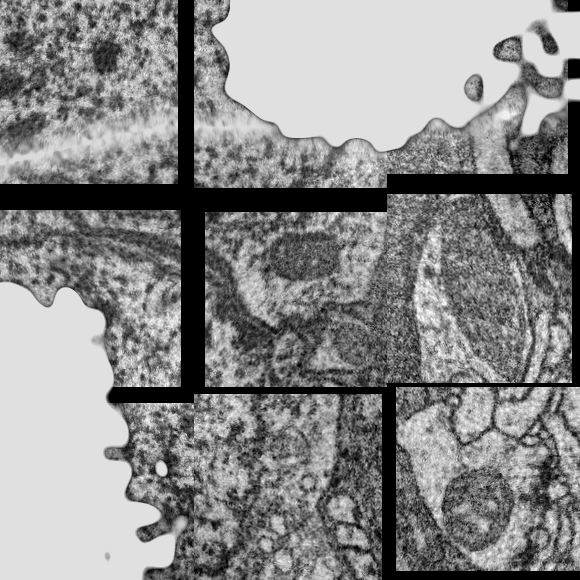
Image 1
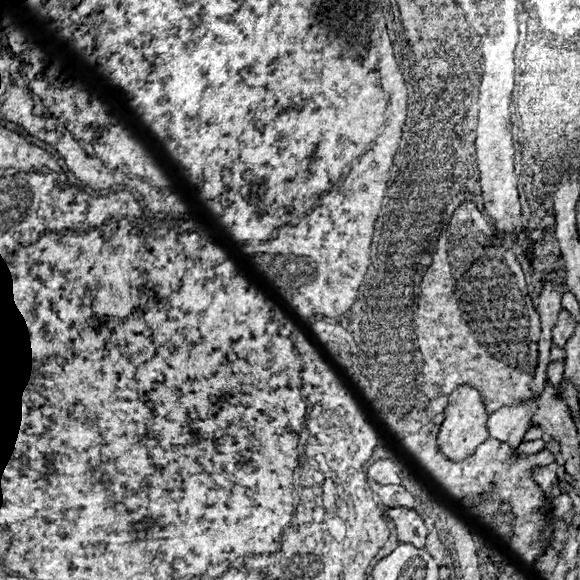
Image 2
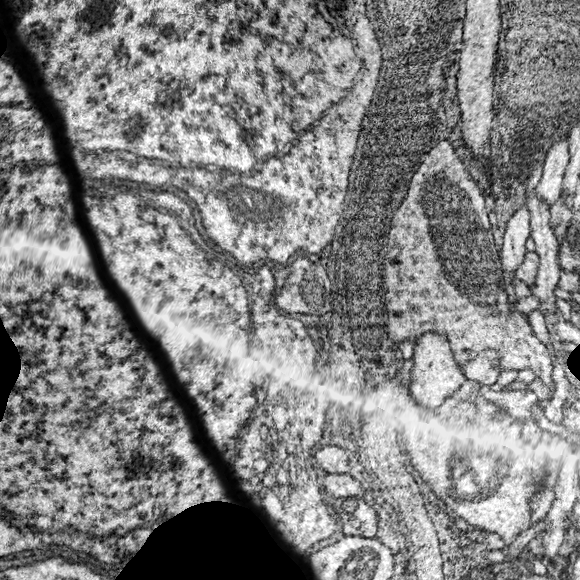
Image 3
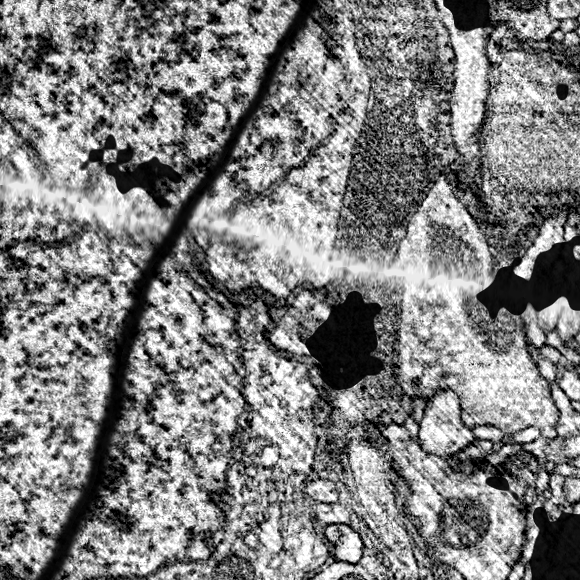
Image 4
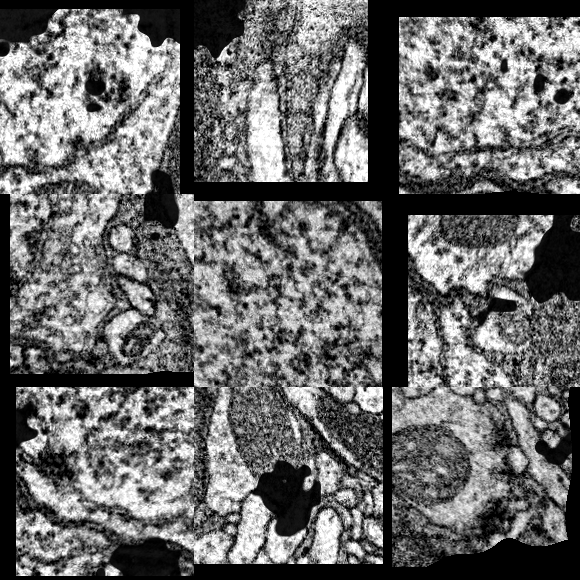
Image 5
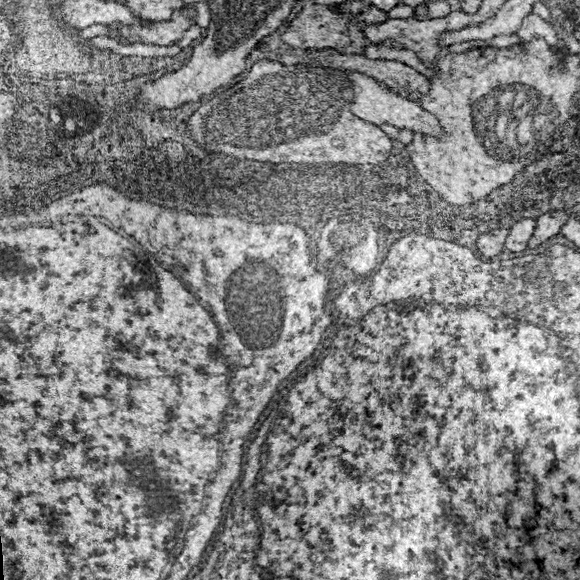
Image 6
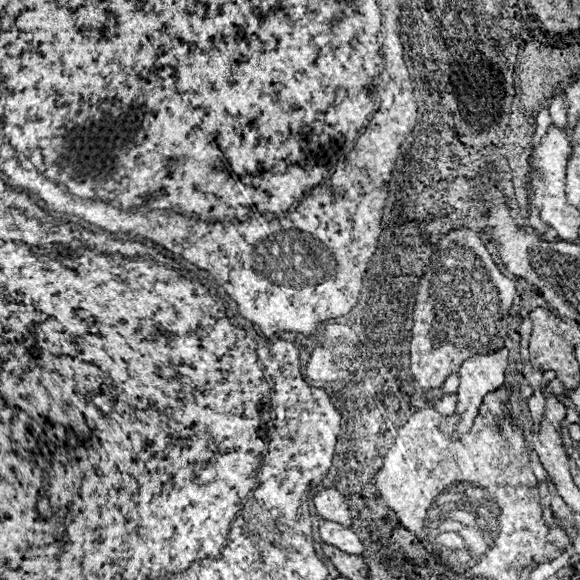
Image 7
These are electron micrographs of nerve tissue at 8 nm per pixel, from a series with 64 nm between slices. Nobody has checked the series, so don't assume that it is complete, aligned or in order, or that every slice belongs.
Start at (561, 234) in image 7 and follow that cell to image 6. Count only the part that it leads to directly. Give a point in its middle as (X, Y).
(158, 33)

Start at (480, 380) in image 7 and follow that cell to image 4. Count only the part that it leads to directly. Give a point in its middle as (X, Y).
(443, 434)

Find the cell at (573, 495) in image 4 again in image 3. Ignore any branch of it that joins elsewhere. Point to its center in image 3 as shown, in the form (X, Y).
(579, 422)

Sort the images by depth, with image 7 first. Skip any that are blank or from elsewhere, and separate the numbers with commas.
7, 6, 5, 1, 2, 3, 4

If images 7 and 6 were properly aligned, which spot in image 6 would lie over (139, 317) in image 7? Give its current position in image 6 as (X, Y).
(331, 431)

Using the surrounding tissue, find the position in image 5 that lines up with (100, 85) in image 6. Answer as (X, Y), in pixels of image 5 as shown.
(284, 58)

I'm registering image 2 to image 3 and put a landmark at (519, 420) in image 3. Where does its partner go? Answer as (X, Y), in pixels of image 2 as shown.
(538, 485)

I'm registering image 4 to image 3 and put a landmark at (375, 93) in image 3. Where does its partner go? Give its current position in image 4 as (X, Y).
(368, 123)

